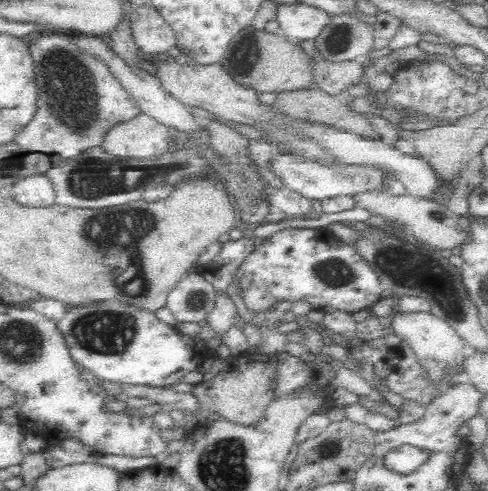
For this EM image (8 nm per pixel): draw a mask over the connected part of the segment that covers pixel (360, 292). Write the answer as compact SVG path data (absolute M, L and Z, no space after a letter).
M328 227L317 228L290 228L276 234L264 234L264 242L256 246L256 250L249 254L238 268L240 277L240 294L246 299L250 309L261 309L269 305L276 297L284 297L290 302L306 300L312 304L312 308L322 312L348 309L356 312L371 308L381 299L384 290L380 284L378 275L361 256L356 254L354 247L338 239Z

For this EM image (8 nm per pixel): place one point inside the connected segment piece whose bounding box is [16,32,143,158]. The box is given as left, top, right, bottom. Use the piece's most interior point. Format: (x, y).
(80, 102)

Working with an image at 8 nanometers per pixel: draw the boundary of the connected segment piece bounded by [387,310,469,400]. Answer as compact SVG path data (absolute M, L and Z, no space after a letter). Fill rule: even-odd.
M420 310L413 313L397 312L391 316L389 322L401 341L404 341L415 354L421 374L419 378L429 388L429 398L435 399L457 381L457 377L463 379L464 360L468 355L468 345L465 339L450 323L434 316L431 312Z

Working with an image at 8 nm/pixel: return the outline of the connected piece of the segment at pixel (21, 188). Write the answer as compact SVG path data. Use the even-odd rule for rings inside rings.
M45 173L20 178L10 186L10 199L24 206L50 206L55 204L55 193Z

